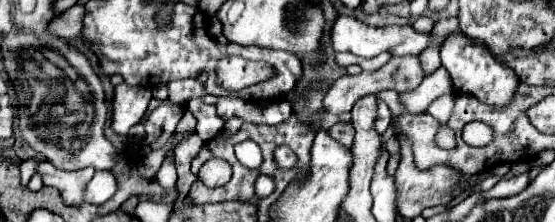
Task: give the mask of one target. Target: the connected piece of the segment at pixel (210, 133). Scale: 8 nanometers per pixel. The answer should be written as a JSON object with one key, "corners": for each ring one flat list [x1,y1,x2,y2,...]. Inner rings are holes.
{"corners":[[194,100,194,102,188,102,188,110,190,110,190,112,194,114,194,118,198,120,196,134,198,134,204,142,216,138,216,136,222,132,224,120,222,120,220,114,216,112,216,106,208,106,208,104,204,104,202,100]]}

